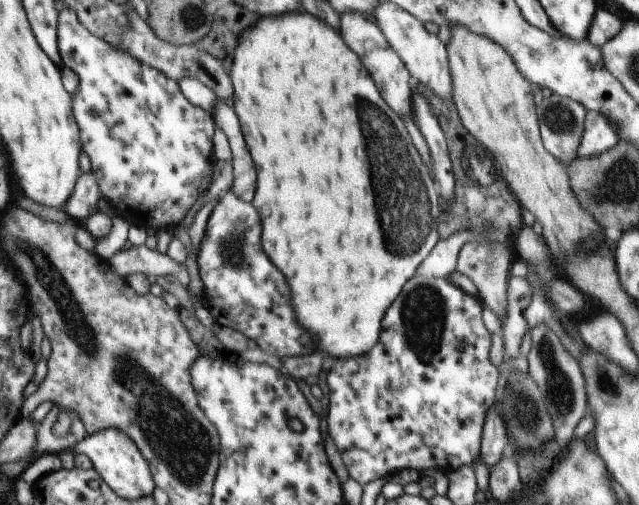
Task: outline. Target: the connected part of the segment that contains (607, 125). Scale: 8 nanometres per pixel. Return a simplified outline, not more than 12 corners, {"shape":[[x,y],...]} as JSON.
{"shape":[[588,111],[577,157],[592,157],[619,142],[615,123]]}

